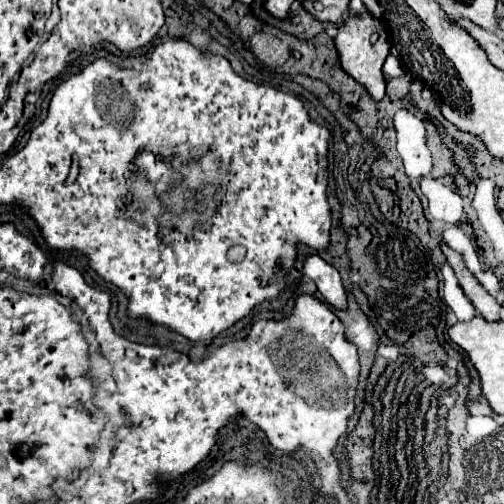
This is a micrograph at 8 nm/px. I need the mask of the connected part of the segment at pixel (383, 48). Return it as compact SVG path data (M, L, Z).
M366 10L356 18L348 18L338 30L338 36L334 38L334 46L340 56L340 68L348 76L352 76L358 84L362 84L374 102L380 102L384 98L384 88L386 88L382 76L382 64L388 56L388 42L384 42L384 30L380 30L380 22L372 22Z

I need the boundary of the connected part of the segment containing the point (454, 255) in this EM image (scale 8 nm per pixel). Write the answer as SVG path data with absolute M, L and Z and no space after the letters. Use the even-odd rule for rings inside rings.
M440 244L440 250L442 254L446 256L446 262L452 266L456 278L458 278L458 284L464 292L464 296L472 302L472 306L476 308L476 312L484 318L484 320L496 320L500 318L498 310L500 310L500 304L476 282L476 278L472 276L472 272L464 266L462 258L458 256L458 252L454 252L452 248L448 248L446 244Z

